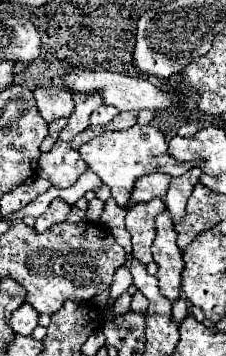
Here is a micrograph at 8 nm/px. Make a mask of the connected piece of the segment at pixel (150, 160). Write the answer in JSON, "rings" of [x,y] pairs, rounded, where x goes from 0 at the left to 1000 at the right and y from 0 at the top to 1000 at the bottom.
{"rings":[[[593,348],[584,360],[558,360],[531,371],[469,371],[451,382],[425,382],[407,399],[354,416],[354,438],[389,461],[389,472],[416,489],[434,489],[460,517],[487,522],[496,556],[540,584],[566,579],[575,551],[584,551],[584,522],[602,517],[619,494],[673,489],[673,483],[726,483],[765,497],[832,483],[823,455],[779,455],[743,433],[743,404],[735,404],[726,376],[673,348],[646,348],[646,354]]]}

